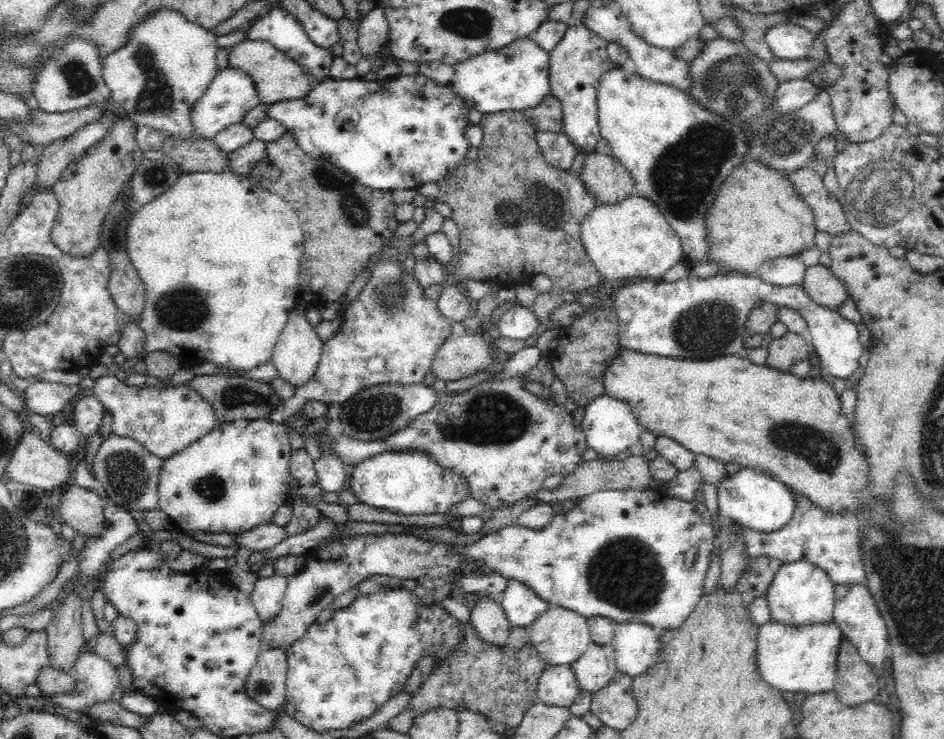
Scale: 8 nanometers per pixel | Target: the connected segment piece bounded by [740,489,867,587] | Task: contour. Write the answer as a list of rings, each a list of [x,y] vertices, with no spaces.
[[[793,489],[790,491],[794,495],[796,506],[792,518],[782,528],[774,532],[758,532],[745,527],[740,530],[746,543],[746,566],[758,557],[778,559],[782,564],[807,560],[826,571],[835,585],[858,583],[867,587],[864,562],[861,560],[859,546],[857,546],[863,522],[849,512],[840,512],[840,514],[823,512],[821,508],[812,504],[811,500],[793,492]]]

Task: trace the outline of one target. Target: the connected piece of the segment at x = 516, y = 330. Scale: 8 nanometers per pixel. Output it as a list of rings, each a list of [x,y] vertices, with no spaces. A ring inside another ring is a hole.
[[[513,306],[497,322],[497,328],[501,336],[512,340],[523,340],[530,338],[540,326],[537,314],[532,308]]]

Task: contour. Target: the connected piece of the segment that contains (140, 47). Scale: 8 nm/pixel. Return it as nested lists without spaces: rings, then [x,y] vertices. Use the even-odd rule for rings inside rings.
[[[164,8],[164,10],[152,12],[142,20],[142,23],[134,26],[128,42],[122,48],[118,48],[112,54],[108,54],[104,60],[100,60],[106,86],[110,89],[109,96],[124,108],[129,119],[133,120],[137,126],[147,126],[152,130],[164,132],[167,139],[197,140],[198,134],[194,132],[190,114],[218,71],[216,38],[217,36],[211,30],[190,23],[177,10]]]

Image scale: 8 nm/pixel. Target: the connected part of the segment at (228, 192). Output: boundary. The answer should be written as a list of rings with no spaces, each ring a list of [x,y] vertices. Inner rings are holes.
[[[228,171],[222,173],[198,172],[187,175],[180,173],[177,182],[168,192],[164,192],[162,196],[158,196],[152,202],[148,202],[146,206],[136,209],[126,232],[127,253],[145,286],[145,308],[139,323],[146,337],[143,346],[144,356],[154,351],[166,351],[177,355],[179,362],[187,366],[213,362],[236,371],[252,370],[271,360],[278,335],[286,326],[288,316],[297,300],[298,264],[300,264],[300,258],[304,252],[302,242],[304,242],[305,236],[294,210],[280,196],[259,188],[258,184],[249,180],[248,175]]]

